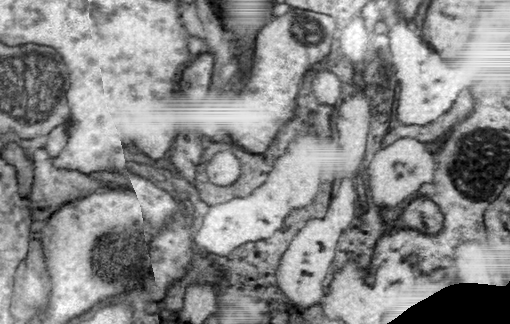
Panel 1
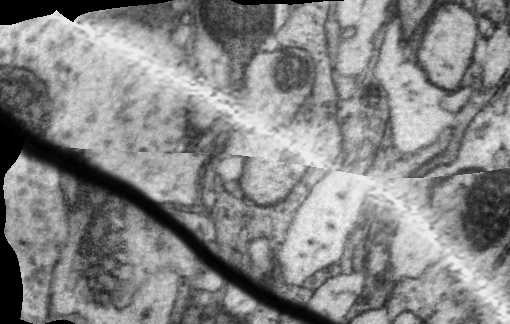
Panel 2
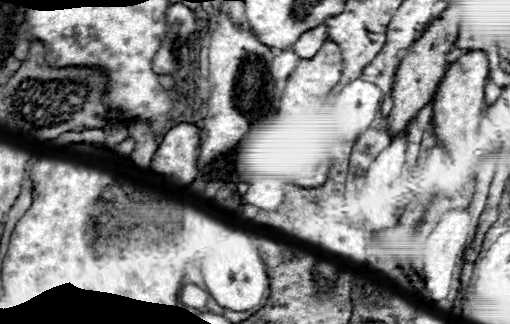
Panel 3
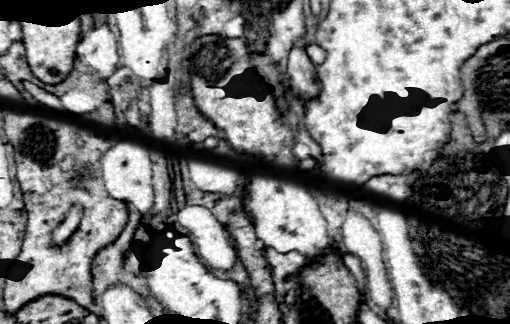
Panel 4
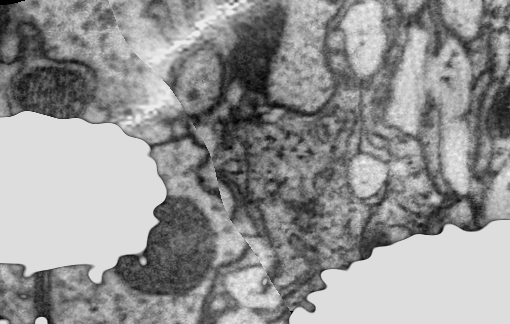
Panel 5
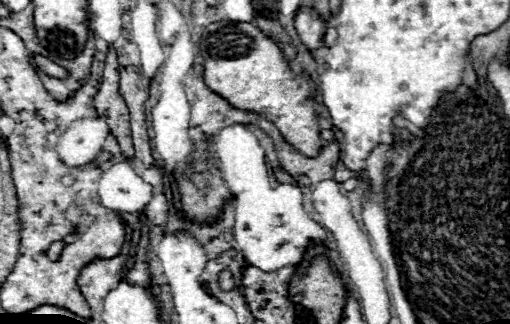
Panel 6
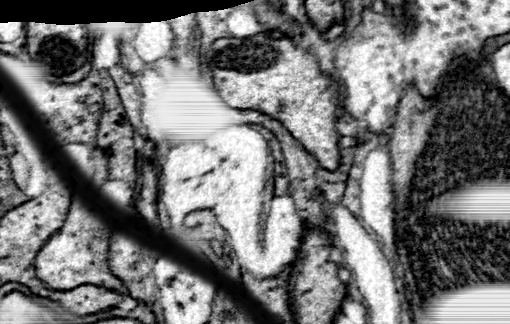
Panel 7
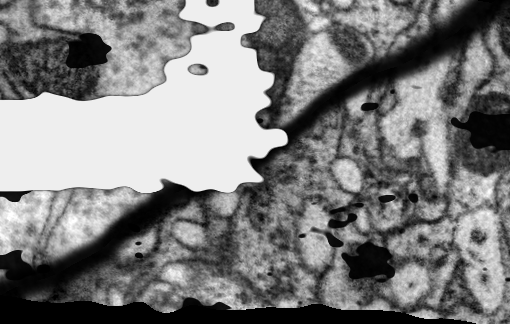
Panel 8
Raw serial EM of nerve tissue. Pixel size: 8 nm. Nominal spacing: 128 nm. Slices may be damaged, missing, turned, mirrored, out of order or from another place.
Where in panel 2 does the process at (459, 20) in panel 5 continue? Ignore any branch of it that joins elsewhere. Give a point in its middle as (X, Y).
(445, 54)

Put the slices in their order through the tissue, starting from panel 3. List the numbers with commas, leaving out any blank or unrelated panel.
3, 5, 8, 1, 2, 4, 6, 7

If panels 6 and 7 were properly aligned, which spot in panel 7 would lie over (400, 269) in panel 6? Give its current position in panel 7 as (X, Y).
(406, 279)

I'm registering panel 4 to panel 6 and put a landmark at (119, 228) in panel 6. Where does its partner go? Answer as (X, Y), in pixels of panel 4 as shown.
(125, 207)

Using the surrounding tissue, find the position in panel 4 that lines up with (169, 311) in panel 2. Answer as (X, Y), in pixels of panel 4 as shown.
(386, 280)

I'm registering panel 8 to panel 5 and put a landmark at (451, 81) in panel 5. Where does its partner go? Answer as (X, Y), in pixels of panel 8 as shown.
(436, 91)

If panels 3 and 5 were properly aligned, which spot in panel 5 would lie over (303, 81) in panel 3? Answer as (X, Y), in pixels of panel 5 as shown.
(309, 6)

